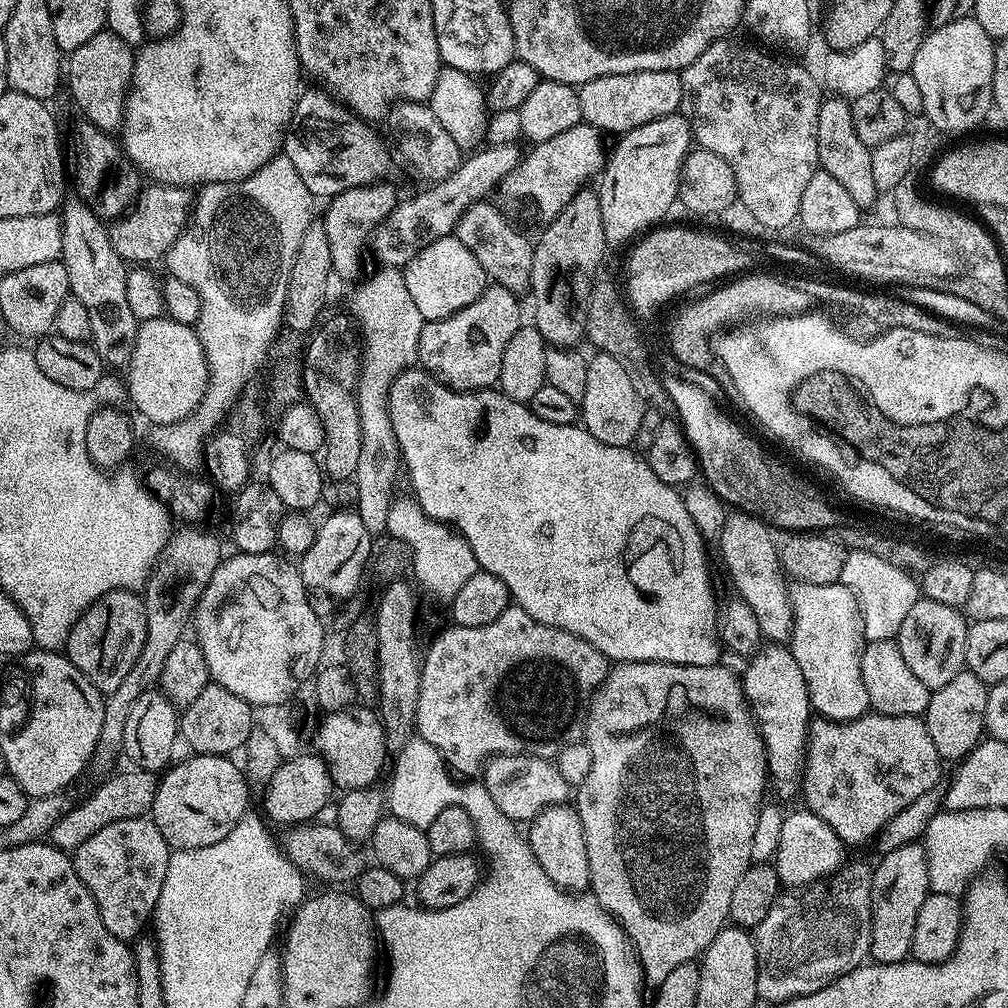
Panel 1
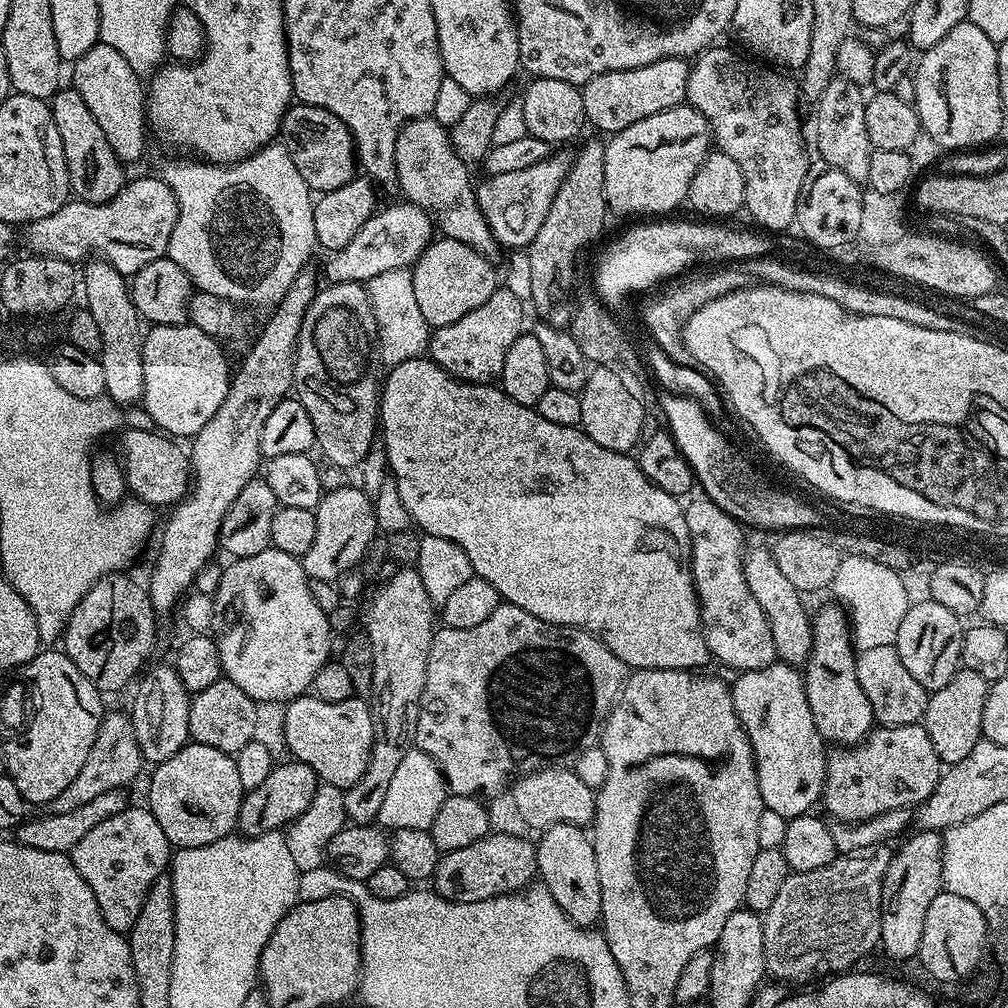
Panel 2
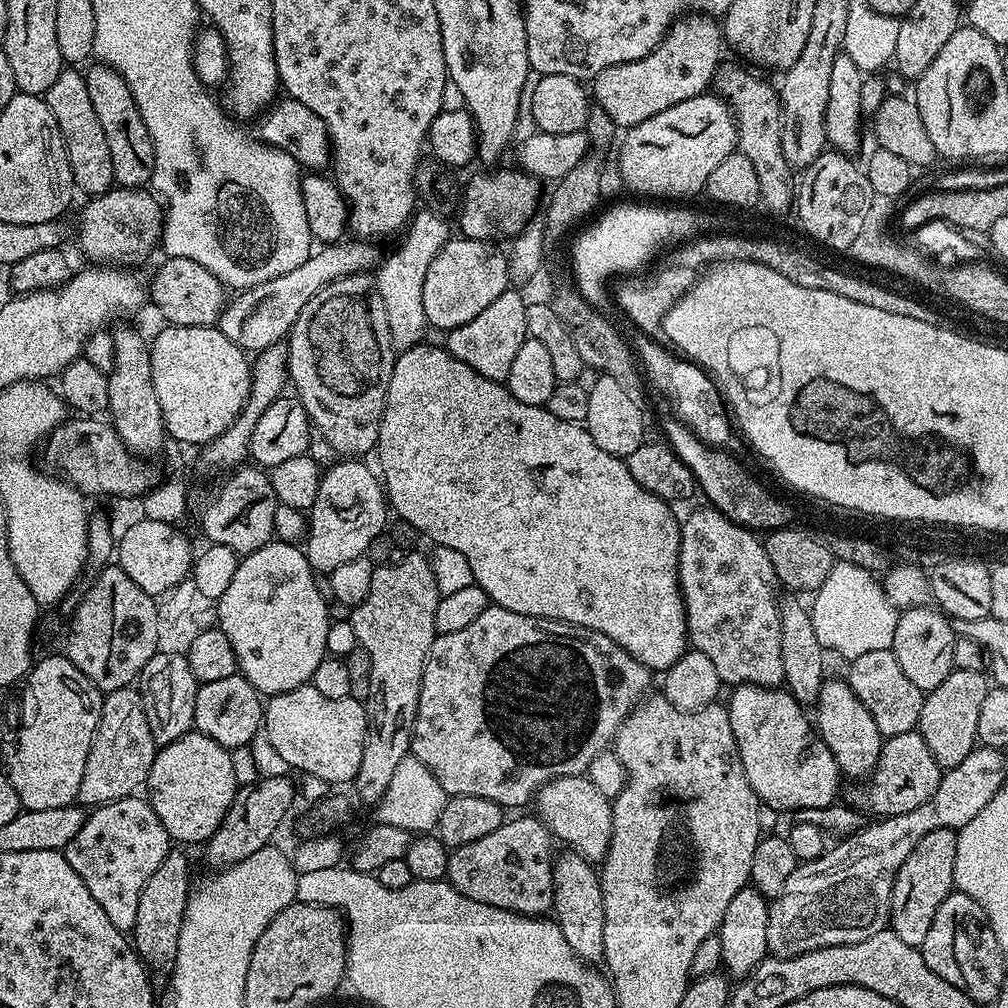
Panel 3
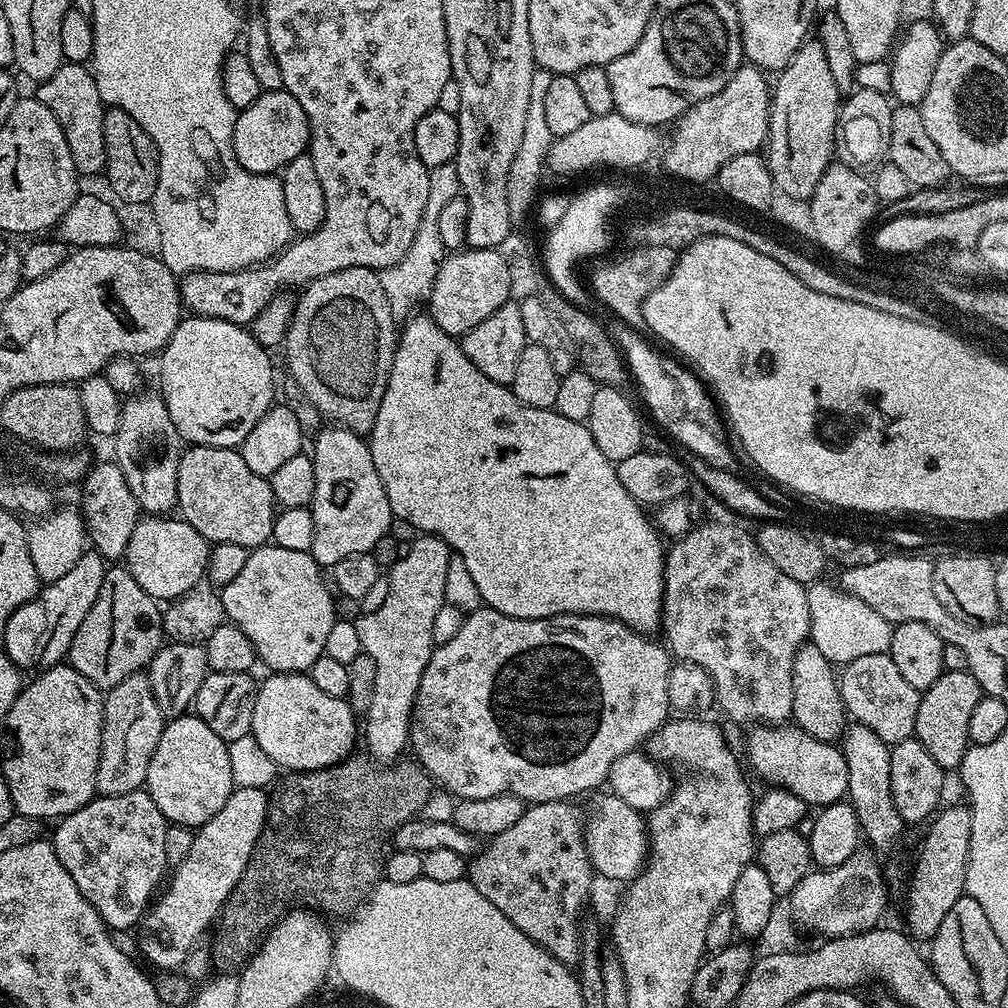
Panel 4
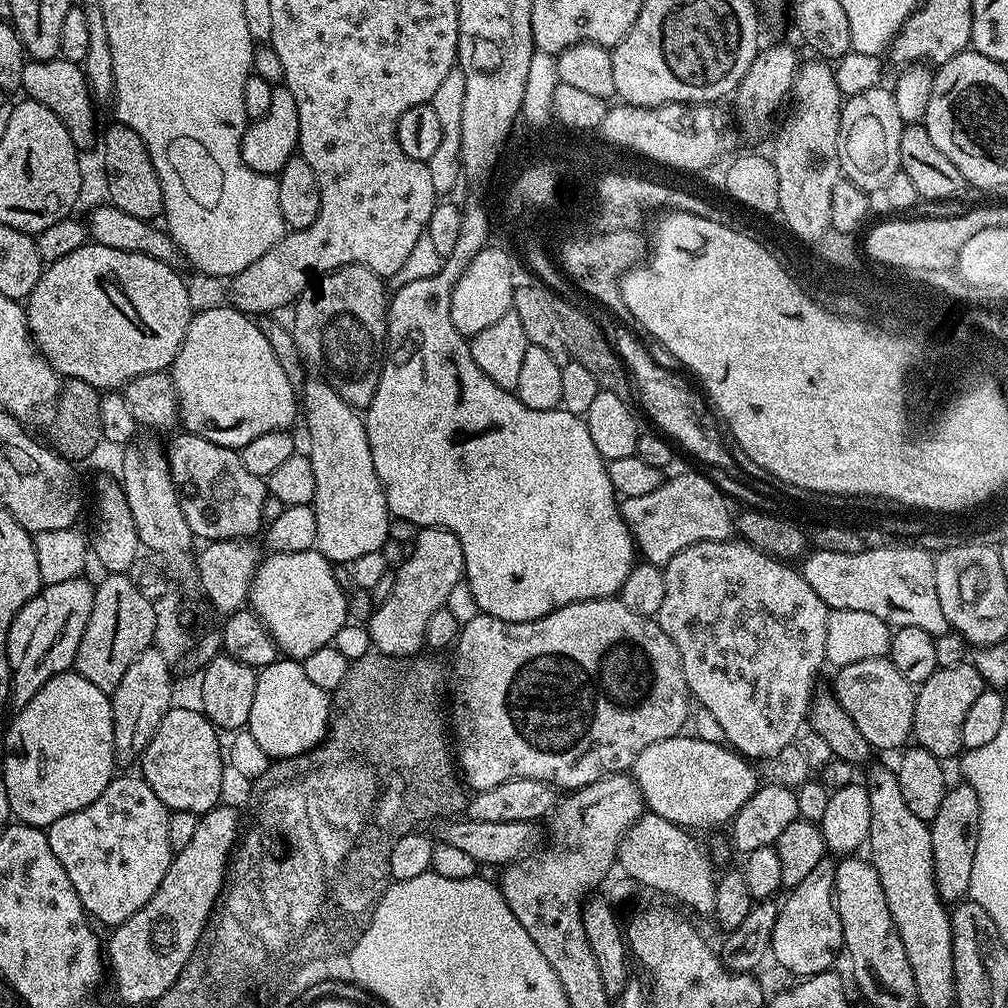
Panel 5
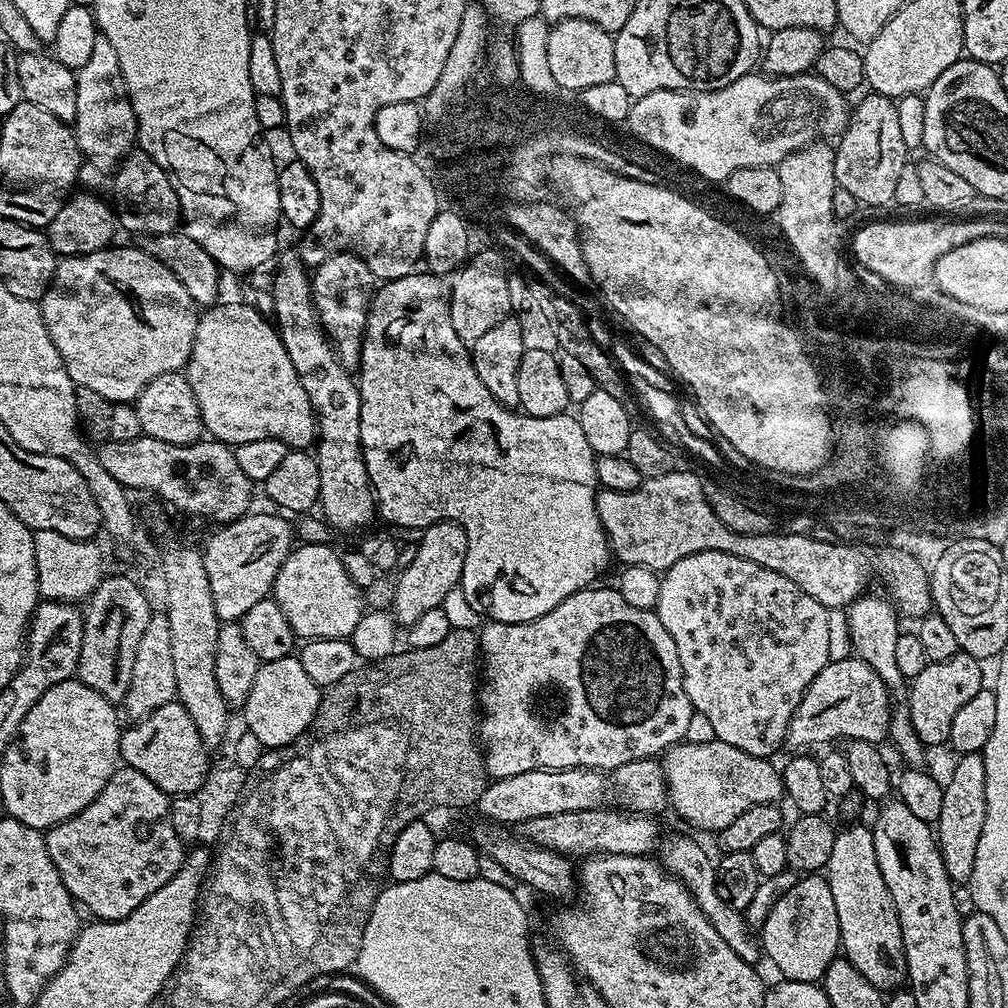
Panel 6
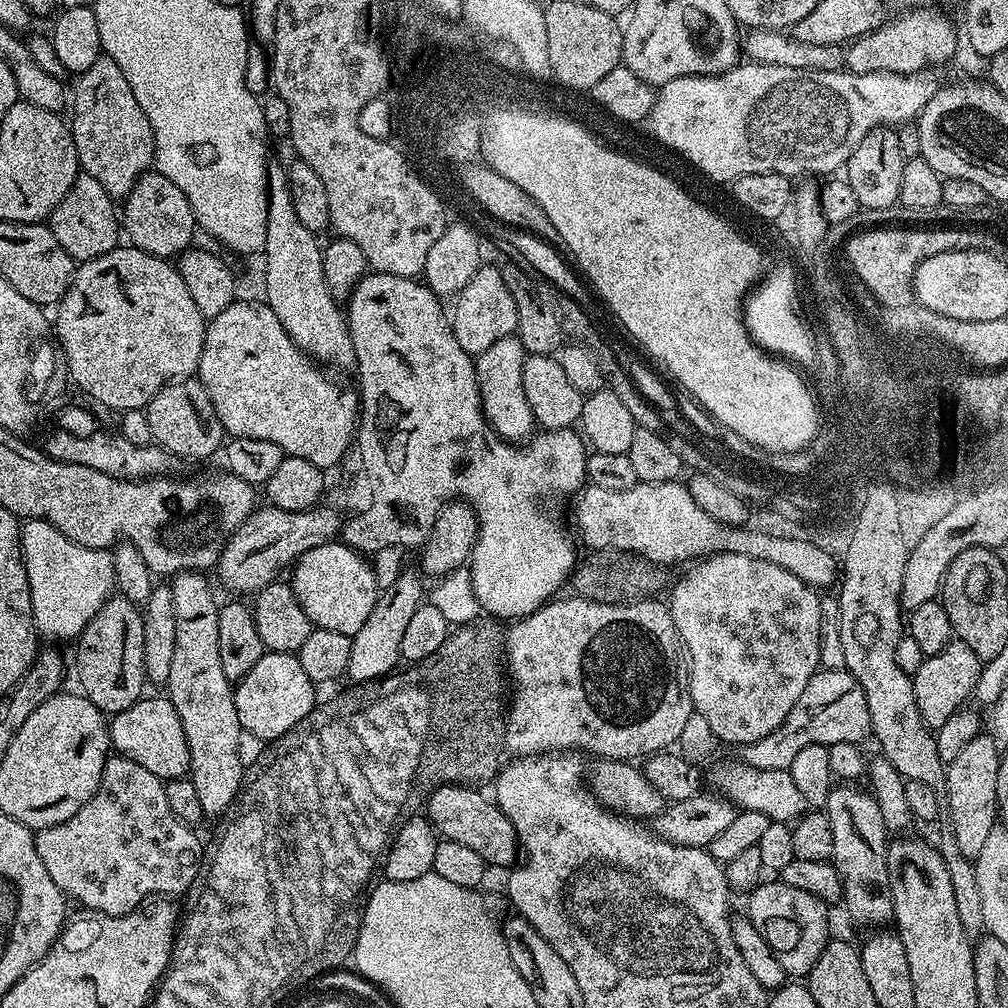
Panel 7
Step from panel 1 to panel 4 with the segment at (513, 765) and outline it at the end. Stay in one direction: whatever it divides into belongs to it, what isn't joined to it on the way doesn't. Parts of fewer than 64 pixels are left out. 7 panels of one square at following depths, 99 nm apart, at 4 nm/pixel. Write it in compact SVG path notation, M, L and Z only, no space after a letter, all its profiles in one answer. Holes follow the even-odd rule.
M611 794L600 796L592 804L583 821L584 845L592 863L593 873L608 880L630 882L644 867L648 858L648 829L646 820L634 806L622 802L622 798Z

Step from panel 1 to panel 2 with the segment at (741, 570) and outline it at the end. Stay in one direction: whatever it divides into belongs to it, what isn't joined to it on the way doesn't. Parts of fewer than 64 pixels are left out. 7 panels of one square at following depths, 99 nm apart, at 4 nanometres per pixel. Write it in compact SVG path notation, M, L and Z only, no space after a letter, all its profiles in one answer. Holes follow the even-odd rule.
M749 547L745 551L744 573L746 586L750 586L750 594L754 594L758 606L762 606L762 614L766 614L770 638L774 638L777 661L793 666L807 664L808 654L812 651L812 619L810 612L804 609L805 597L782 575L782 570L778 570L778 562L774 562L767 547Z

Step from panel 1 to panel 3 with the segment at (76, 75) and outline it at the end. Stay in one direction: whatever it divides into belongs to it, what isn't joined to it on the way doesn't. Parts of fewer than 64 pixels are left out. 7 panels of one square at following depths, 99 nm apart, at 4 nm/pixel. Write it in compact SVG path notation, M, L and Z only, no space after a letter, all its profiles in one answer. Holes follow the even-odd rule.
M96 62L93 65L92 69L87 69L84 81L86 90L90 90L90 102L98 114L98 123L106 134L106 146L110 146L114 181L122 188L144 188L151 185L156 157L154 142L150 138L150 130L146 130L146 122L142 122L134 94L130 94L130 86L126 86L122 74L114 71L109 64Z

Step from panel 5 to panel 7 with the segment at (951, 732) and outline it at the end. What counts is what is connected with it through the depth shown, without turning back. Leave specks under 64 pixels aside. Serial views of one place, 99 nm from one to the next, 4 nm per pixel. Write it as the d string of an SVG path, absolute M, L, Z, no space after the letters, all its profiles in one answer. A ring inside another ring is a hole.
M952 639L946 650L938 650L938 654L925 656L922 666L911 673L914 686L914 702L918 702L918 714L922 714L922 722L929 730L935 730L950 722L950 718L973 699L976 683L980 677L982 661L966 642Z

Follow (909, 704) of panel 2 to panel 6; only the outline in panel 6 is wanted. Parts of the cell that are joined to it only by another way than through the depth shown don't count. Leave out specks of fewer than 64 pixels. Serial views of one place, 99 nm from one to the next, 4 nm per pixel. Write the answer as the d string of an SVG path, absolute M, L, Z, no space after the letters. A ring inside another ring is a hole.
M853 654L844 660L829 660L825 668L818 670L818 678L810 682L802 702L798 702L798 710L794 710L794 718L788 727L787 747L800 750L803 744L828 744L840 739L883 745L883 740L885 743L889 739L894 707L888 696L890 689L859 656Z

